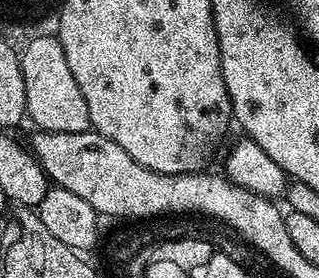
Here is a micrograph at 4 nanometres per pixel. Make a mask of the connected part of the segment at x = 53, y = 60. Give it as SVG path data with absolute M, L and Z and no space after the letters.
M42 35L46 36L34 36L20 48L29 123L34 123L33 127L40 132L80 134L91 131L88 102L84 102L84 94L80 94L76 78L72 78L68 58L64 58L64 46L60 46L57 35Z

